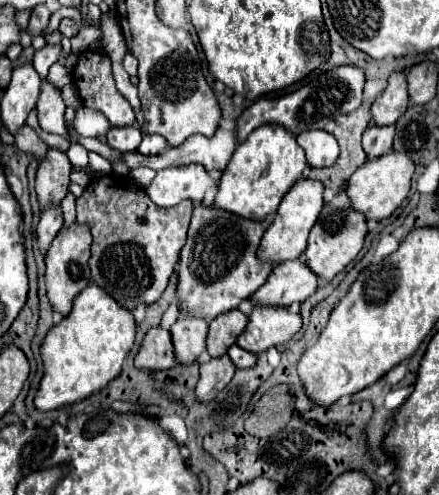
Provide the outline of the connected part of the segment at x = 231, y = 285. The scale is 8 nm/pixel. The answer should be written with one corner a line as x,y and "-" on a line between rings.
195,206
189,226
187,244
179,260
179,302
191,316
213,320
233,310
241,300
251,298
267,280
273,266
271,260
259,260
257,248
261,236
271,226
271,218
255,222
219,210
215,206

